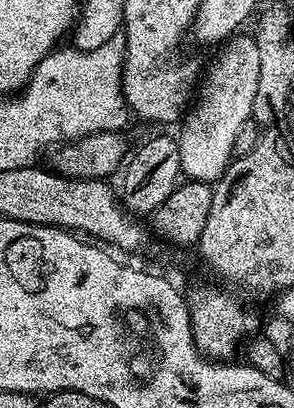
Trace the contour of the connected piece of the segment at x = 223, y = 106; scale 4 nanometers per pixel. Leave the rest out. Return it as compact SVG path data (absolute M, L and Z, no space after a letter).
M245 34L230 36L218 48L219 53L198 88L199 99L194 100L180 124L181 133L177 135L180 165L189 179L208 183L220 179L232 162L235 138L252 118L259 87L260 56L256 38Z

